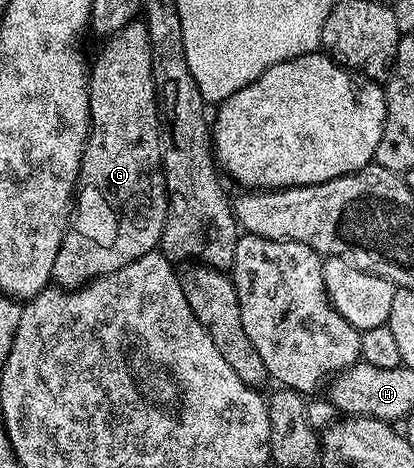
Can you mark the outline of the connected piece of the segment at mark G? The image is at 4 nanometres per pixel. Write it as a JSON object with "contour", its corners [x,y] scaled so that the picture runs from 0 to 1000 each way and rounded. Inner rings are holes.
{"contour":[[[331,41],[316,45],[304,58],[295,58],[283,71],[271,73],[249,90],[251,96],[242,105],[242,115],[234,118],[232,130],[227,122],[227,137],[217,147],[217,162],[213,167],[213,201],[217,203],[217,237],[222,239],[222,269],[213,282],[213,303],[203,316],[203,327],[193,333],[193,385],[179,415],[179,436],[174,442],[174,459],[164,468],[164,481],[155,487],[155,509],[150,511],[150,528],[140,528],[140,553],[130,553],[130,579],[126,581],[126,600],[147,618],[188,618],[198,609],[213,607],[229,592],[244,592],[249,583],[273,583],[295,571],[304,571],[304,562],[314,562],[324,553],[333,553],[343,545],[370,538],[384,526],[386,504],[391,502],[391,485],[401,476],[401,451],[406,449],[406,410],[401,408],[401,391],[396,389],[396,338],[391,333],[391,269],[386,263],[386,244],[377,231],[377,188],[372,186],[372,160],[367,158],[367,137],[362,135],[362,83],[357,81],[357,56],[348,51],[345,43]]]}

